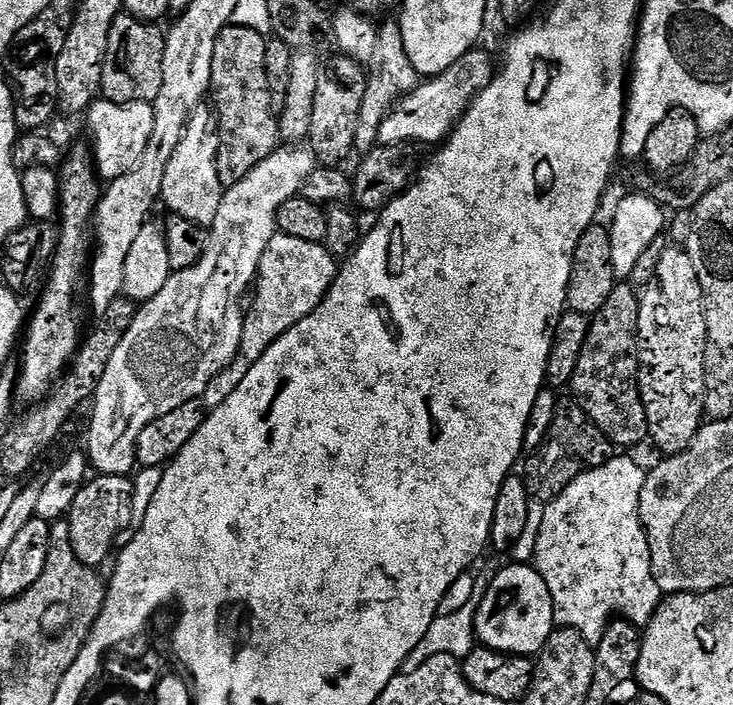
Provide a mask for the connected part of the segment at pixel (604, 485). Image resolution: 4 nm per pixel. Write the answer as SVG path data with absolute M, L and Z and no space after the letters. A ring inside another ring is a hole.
M616 454L613 458L609 459L609 461L604 463L604 465L578 475L578 477L572 481L570 485L565 487L554 500L546 504L532 565L542 580L546 582L547 589L550 590L551 604L554 606L555 625L557 627L578 630L593 648L597 648L597 646L600 645L608 625L615 616L625 618L636 628L647 627L647 624L652 620L652 616L659 608L660 601L664 596L661 588L657 586L657 582L653 578L649 538L645 533L644 524L641 521L640 502L646 476L647 471L645 468L643 469L640 465L632 461L631 458L628 457L628 454Z

